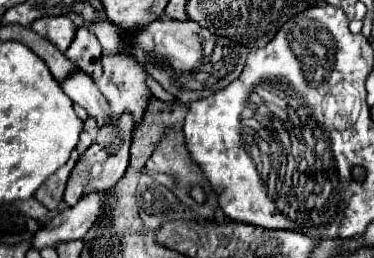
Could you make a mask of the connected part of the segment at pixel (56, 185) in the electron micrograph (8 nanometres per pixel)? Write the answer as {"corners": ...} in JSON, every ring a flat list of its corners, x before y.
{"corners":[[74,150,72,156,70,156,70,160,68,160,62,168,58,168,58,170,36,190,34,198,36,198,38,202,42,202,46,210,54,210,54,208,62,202,62,194,64,194,64,188,66,188,66,180,68,180,68,176,70,176,76,160,78,160,78,152]]}

